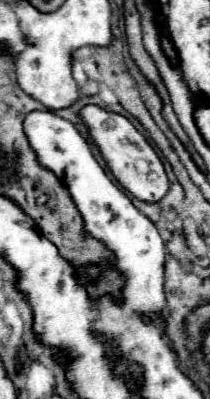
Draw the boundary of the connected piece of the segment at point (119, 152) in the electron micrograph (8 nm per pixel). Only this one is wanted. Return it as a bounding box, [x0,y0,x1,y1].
[79,104,169,202]

